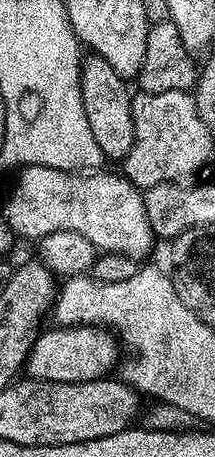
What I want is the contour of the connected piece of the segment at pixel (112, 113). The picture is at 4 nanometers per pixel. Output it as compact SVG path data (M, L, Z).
M89 54L81 62L81 93L83 94L83 110L87 114L87 126L91 126L91 135L95 142L99 142L99 150L106 161L124 161L125 156L131 150L135 142L135 122L133 121L133 97L129 92L130 85L111 67L107 58L96 54Z

